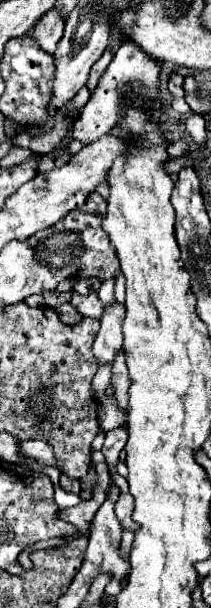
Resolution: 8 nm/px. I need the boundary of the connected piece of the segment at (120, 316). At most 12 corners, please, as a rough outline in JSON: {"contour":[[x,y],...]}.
{"contour":[[125,307],[103,311],[93,343],[99,365],[113,365],[121,345]]}

